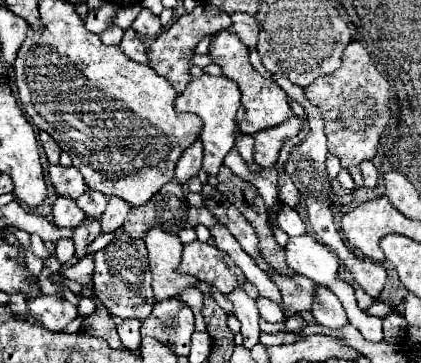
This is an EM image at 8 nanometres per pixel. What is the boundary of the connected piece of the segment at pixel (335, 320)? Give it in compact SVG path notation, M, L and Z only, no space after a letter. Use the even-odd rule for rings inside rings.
M322 285L316 291L316 299L312 305L312 317L320 325L330 327L330 329L340 329L340 327L346 327L346 323L348 323L346 311L344 311L342 303L338 301L338 297L332 295L332 291L328 291Z

